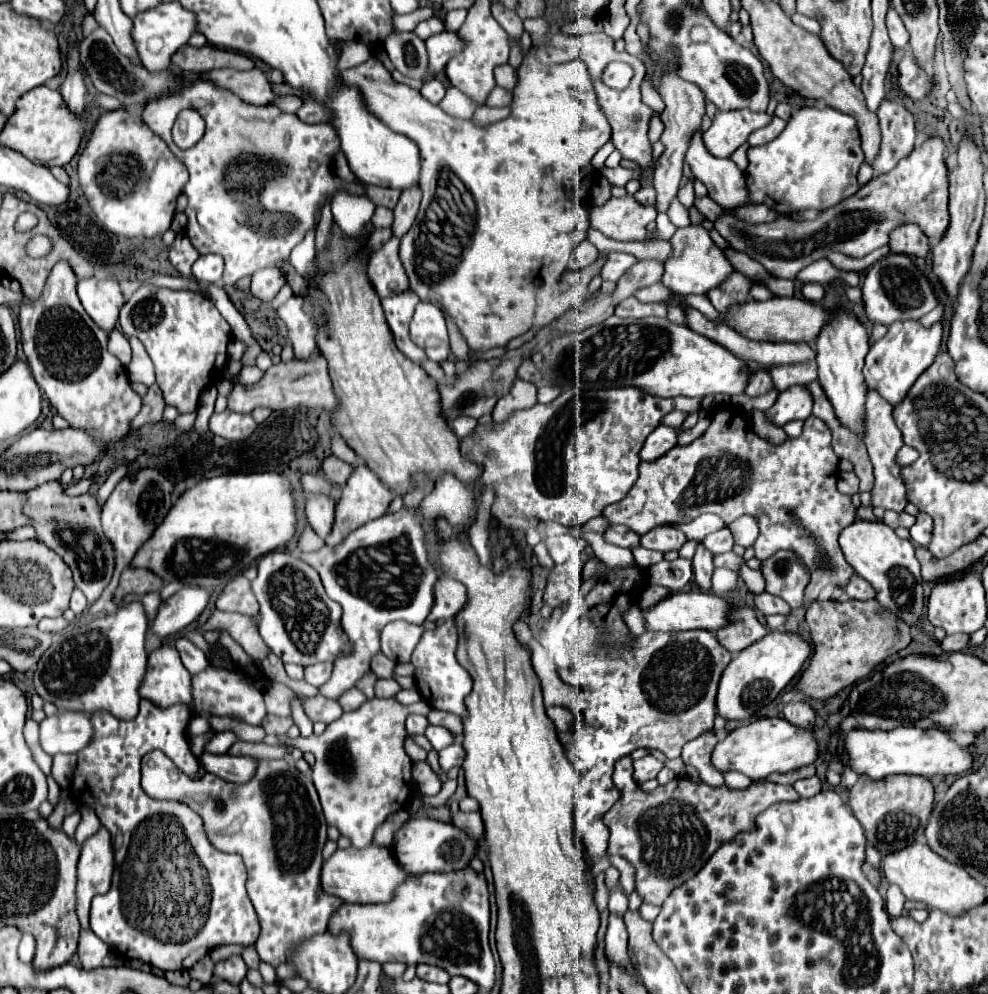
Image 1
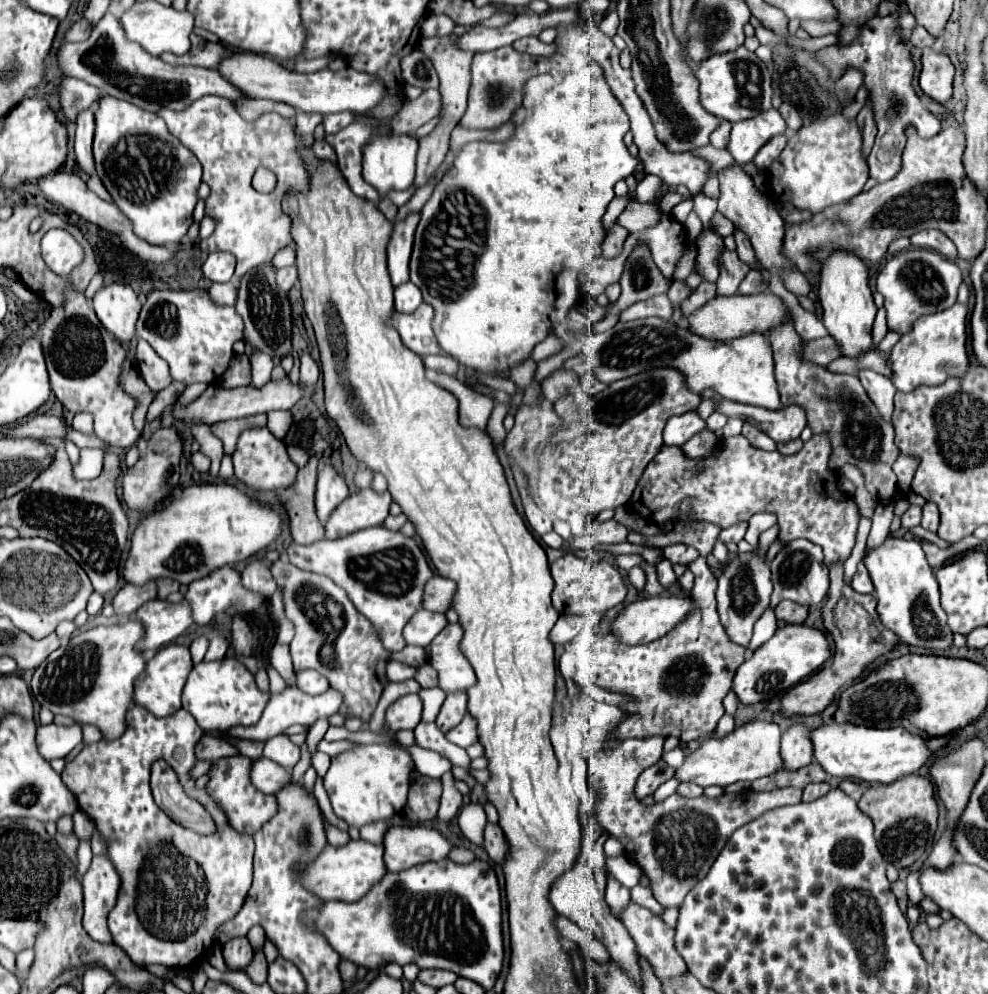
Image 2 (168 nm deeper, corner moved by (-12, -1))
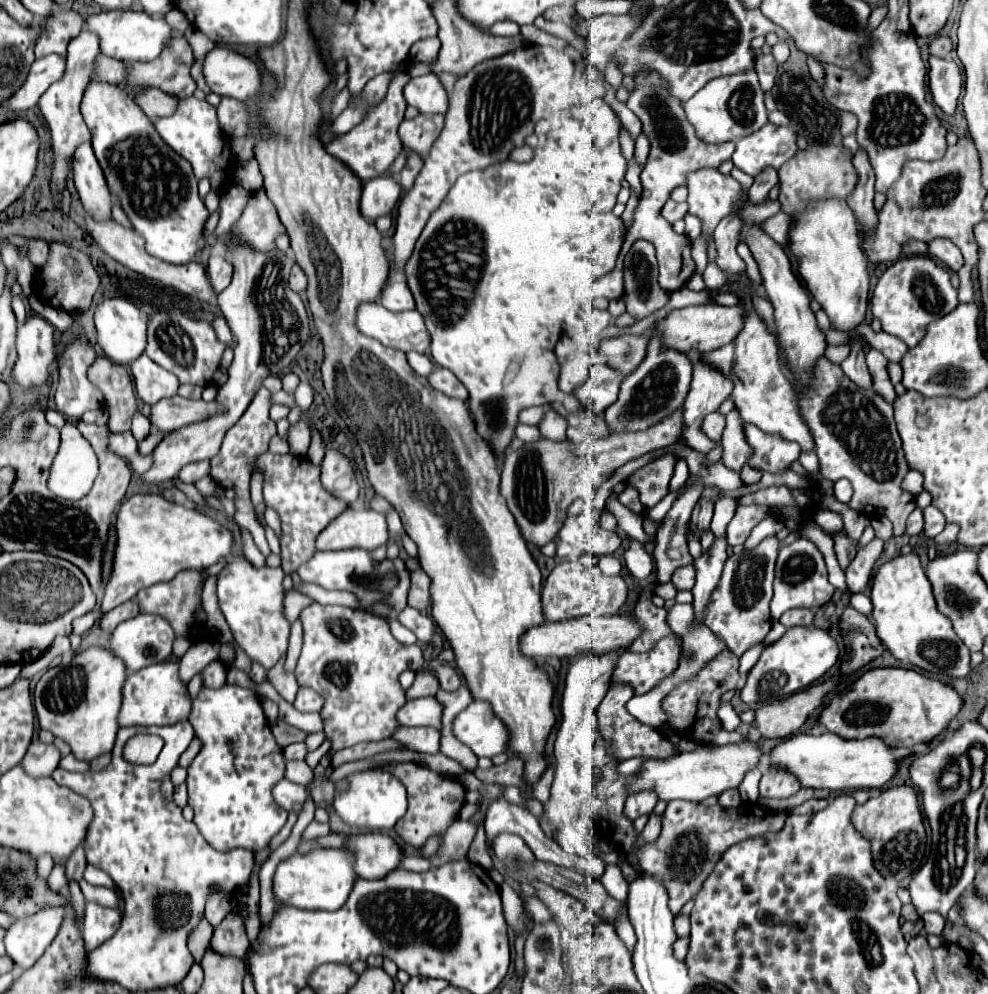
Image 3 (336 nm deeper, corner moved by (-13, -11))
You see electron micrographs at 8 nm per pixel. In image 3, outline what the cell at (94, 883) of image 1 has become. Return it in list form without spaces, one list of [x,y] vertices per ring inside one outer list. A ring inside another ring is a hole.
[[[87,901],[83,915],[83,939],[85,947],[93,951],[103,941],[107,941],[121,923],[121,911],[117,907],[99,907],[99,903]]]

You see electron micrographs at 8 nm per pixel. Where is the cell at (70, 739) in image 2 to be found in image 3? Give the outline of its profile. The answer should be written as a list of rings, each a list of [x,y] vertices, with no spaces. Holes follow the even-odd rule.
[[[37,739],[29,745],[21,765],[33,777],[47,777],[57,769],[59,759],[61,759],[61,753],[53,743],[43,743]]]

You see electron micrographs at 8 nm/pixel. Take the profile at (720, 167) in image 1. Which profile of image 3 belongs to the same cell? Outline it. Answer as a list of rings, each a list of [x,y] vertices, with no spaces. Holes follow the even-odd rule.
[[[745,223],[743,231],[741,231],[741,239],[743,239],[743,243],[747,243],[747,247],[751,249],[753,259],[759,265],[763,287],[767,291],[769,301],[775,307],[777,337],[779,337],[779,343],[783,343],[783,351],[785,351],[785,355],[789,359],[789,365],[793,367],[799,381],[807,381],[811,365],[823,355],[823,351],[827,347],[825,335],[817,327],[815,315],[813,315],[813,311],[809,307],[809,295],[807,295],[805,287],[801,285],[801,281],[793,273],[787,249],[783,245],[775,243],[759,223]]]

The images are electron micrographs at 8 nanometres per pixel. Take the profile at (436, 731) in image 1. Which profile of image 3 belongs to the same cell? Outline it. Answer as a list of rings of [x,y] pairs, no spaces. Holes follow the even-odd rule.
[[[473,701],[453,721],[455,737],[467,745],[477,757],[493,757],[507,751],[507,729],[495,717],[489,703]]]

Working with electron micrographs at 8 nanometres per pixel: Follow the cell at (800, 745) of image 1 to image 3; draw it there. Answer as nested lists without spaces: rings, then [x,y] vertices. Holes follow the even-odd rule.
[[[745,737],[733,745],[719,747],[697,747],[695,751],[679,753],[669,759],[649,759],[641,767],[639,779],[629,787],[631,793],[641,789],[653,789],[661,801],[683,799],[691,803],[699,803],[711,795],[721,795],[727,789],[737,789],[743,777],[759,765],[763,751],[759,747],[759,739]]]

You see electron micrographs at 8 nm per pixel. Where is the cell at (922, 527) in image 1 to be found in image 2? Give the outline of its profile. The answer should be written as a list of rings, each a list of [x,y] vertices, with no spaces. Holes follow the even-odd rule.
[[[926,503],[922,507],[922,523],[920,523],[924,529],[930,529],[930,531],[936,531],[938,525],[940,525],[940,513],[938,513],[938,507],[934,503]]]

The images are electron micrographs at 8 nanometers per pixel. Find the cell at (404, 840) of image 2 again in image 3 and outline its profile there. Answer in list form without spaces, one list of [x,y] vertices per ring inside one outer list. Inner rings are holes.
[[[381,833],[351,835],[347,851],[355,855],[355,873],[363,879],[383,879],[387,873],[401,867],[407,853]]]

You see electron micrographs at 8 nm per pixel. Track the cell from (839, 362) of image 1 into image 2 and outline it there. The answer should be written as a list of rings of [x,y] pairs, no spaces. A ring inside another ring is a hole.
[[[836,249],[822,261],[820,267],[820,285],[818,285],[820,305],[824,309],[822,321],[830,335],[842,345],[842,353],[846,357],[856,357],[872,347],[870,329],[876,317],[876,305],[872,299],[872,291],[868,285],[868,267],[860,257],[852,251]]]

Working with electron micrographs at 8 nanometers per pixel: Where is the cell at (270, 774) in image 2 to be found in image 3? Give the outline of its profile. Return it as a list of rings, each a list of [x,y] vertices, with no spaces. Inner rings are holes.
[[[281,779],[275,787],[273,787],[273,799],[277,801],[279,807],[283,809],[295,809],[295,811],[301,811],[305,799],[307,799],[307,791],[303,785],[297,785],[297,783],[291,783],[287,779]]]

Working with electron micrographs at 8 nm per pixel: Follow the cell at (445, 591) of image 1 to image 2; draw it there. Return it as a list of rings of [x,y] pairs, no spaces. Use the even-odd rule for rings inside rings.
[[[432,575],[432,579],[424,585],[422,607],[428,611],[446,611],[452,605],[452,595],[456,591],[456,583],[450,579],[442,579],[440,575]]]

